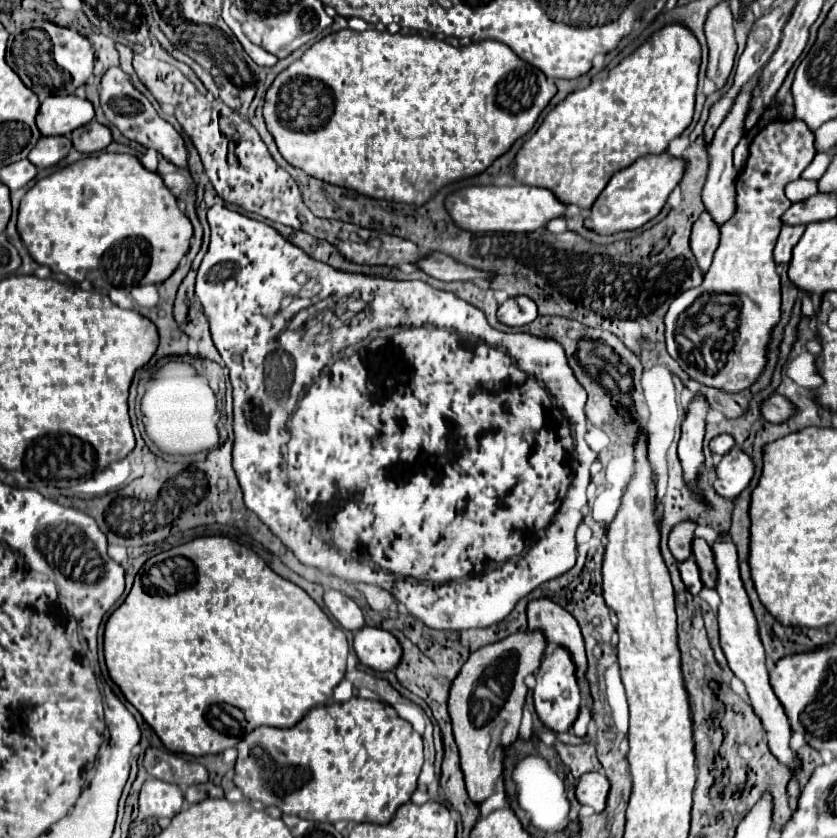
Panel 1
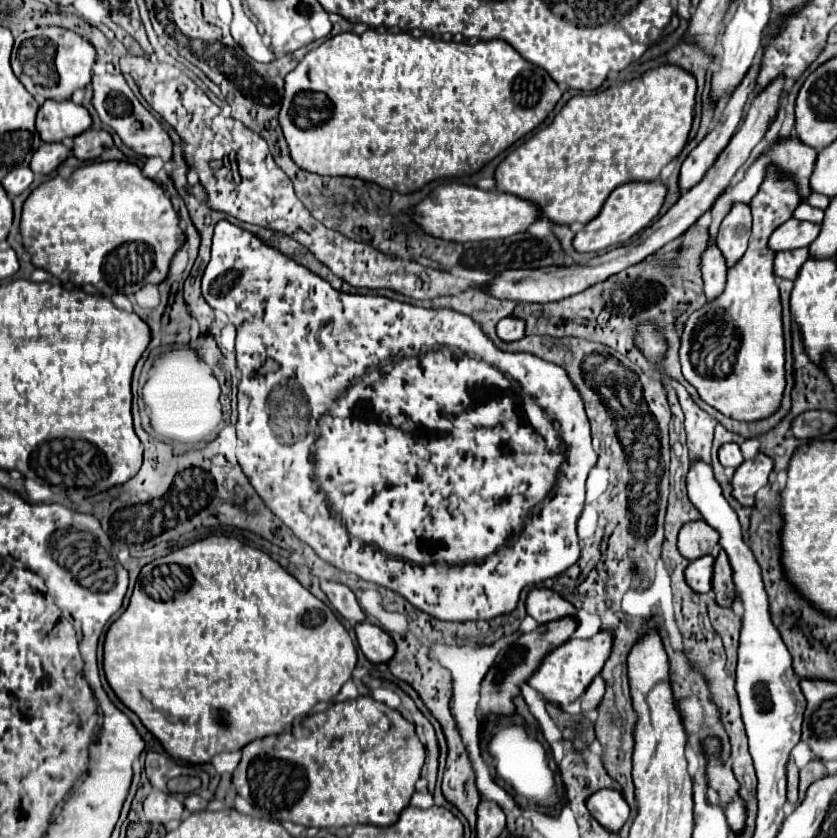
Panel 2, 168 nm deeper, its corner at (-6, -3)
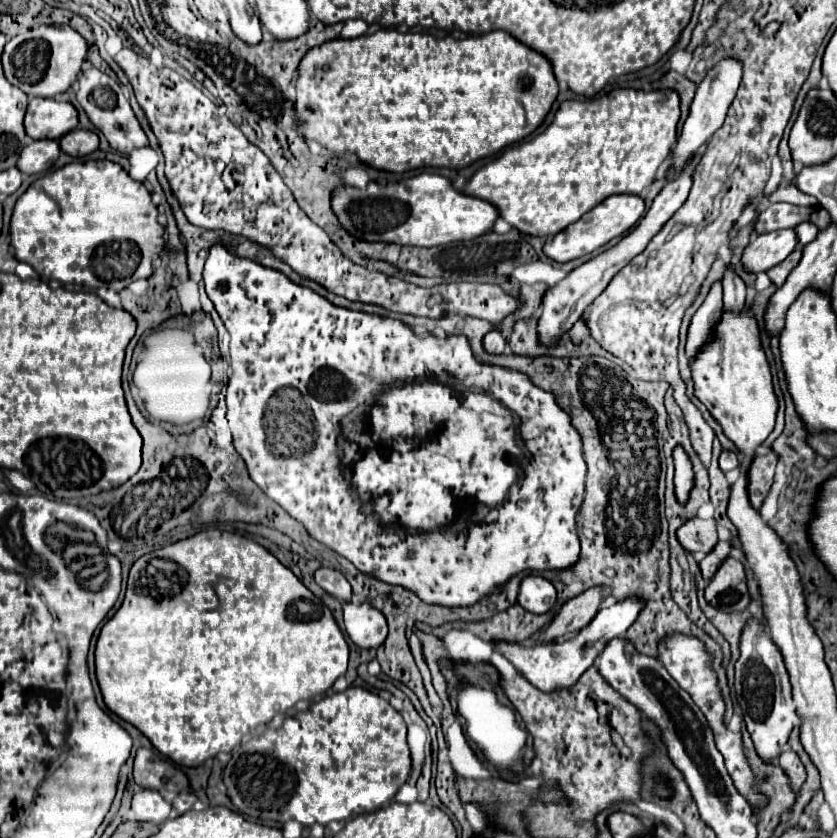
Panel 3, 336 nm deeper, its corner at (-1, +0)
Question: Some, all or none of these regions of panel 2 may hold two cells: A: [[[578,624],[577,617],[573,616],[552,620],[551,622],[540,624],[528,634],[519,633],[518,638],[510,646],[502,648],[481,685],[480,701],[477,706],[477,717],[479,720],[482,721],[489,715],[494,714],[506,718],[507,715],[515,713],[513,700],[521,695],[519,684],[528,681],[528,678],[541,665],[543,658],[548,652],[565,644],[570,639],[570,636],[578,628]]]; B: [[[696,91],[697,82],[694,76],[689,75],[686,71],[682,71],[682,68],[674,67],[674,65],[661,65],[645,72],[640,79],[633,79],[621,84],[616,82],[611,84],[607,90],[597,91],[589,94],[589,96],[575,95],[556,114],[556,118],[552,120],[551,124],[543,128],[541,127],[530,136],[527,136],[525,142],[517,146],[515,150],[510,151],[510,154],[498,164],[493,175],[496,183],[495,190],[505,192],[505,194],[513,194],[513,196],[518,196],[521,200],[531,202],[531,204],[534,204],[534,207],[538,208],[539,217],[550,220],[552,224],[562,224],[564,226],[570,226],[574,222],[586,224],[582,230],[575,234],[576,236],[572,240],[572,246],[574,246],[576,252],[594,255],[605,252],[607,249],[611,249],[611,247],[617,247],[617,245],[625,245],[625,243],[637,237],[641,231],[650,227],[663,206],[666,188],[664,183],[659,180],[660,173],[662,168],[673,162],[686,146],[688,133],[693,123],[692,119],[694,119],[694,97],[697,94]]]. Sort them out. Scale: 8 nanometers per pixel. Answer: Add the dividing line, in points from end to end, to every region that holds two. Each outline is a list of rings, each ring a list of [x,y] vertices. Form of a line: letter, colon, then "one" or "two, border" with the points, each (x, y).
A: one
B: two, border (658, 180), (627, 182), (616, 187), (607, 196), (597, 214), (586, 224)

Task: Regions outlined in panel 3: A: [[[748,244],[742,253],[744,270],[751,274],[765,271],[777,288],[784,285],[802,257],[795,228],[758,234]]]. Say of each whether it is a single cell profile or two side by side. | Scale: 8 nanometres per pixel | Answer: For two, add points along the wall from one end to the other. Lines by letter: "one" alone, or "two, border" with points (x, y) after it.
A: two, border (797, 248), (779, 263), (774, 264), (765, 271)

